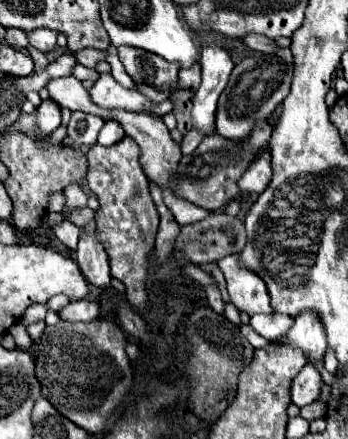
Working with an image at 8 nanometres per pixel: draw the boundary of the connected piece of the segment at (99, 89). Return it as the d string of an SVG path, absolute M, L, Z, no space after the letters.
M102 72L96 84L90 88L92 100L102 108L118 108L128 112L142 112L148 116L158 116L152 112L152 100L138 90L128 90L120 86L110 72Z

